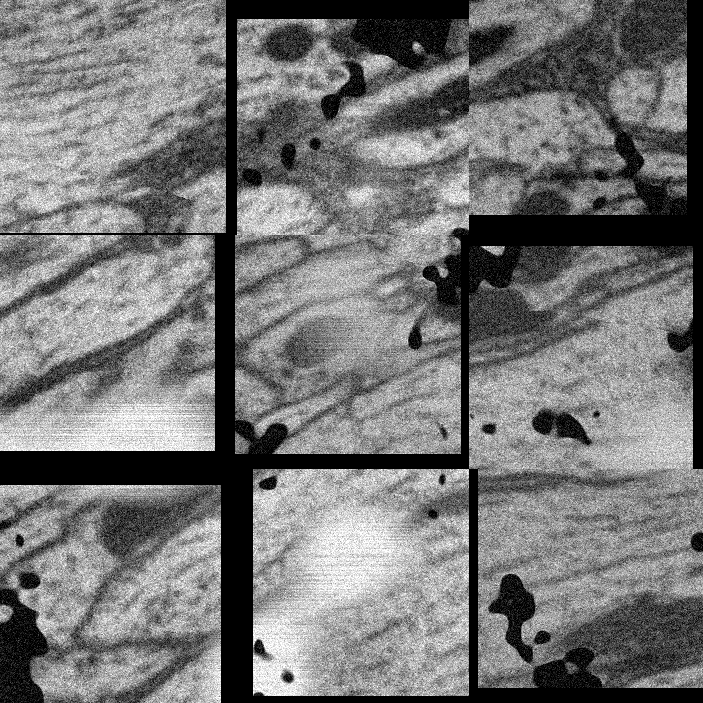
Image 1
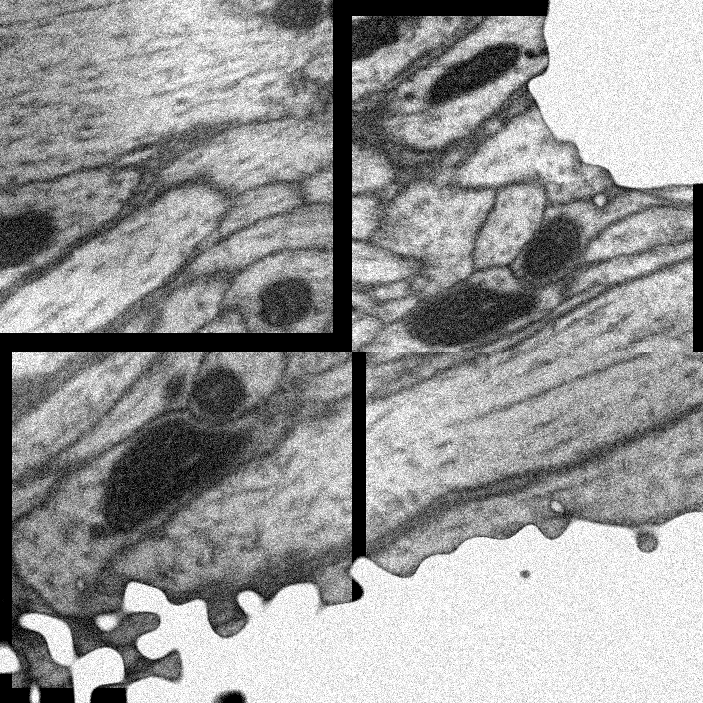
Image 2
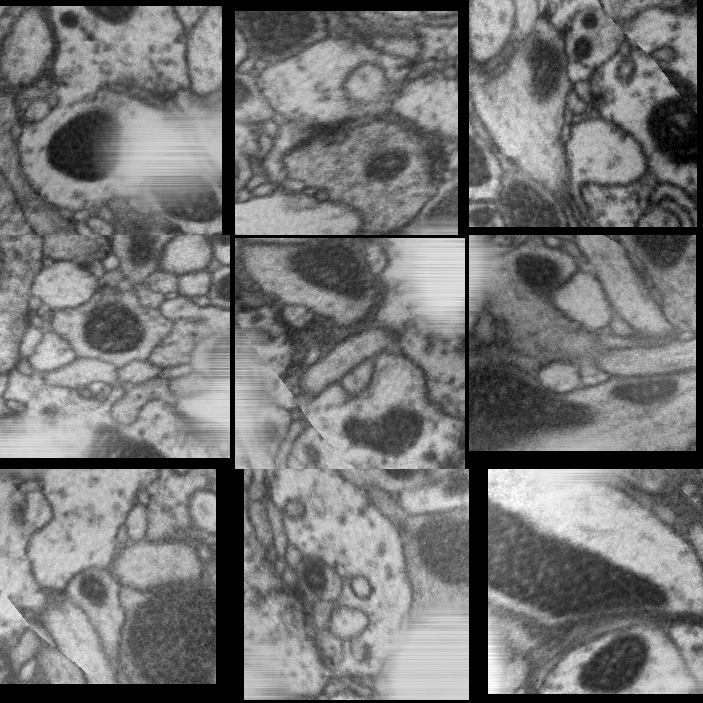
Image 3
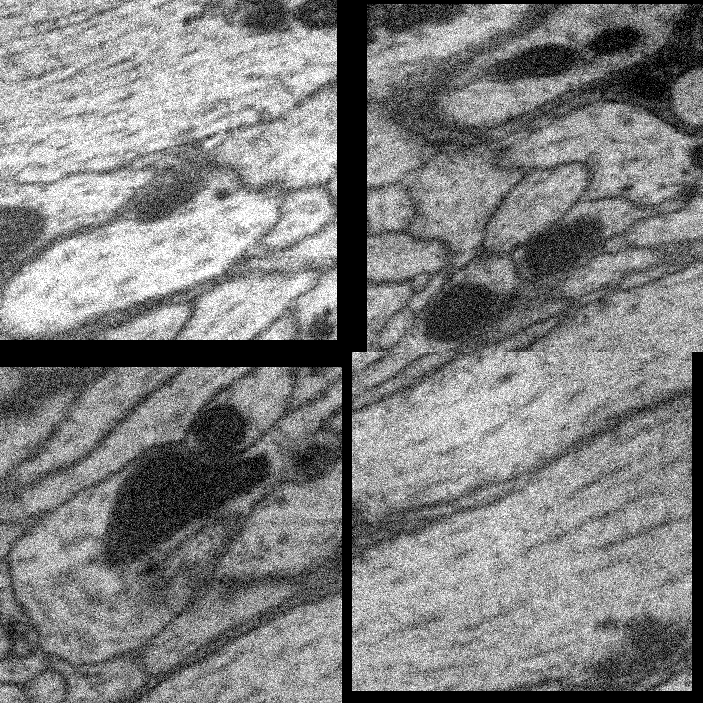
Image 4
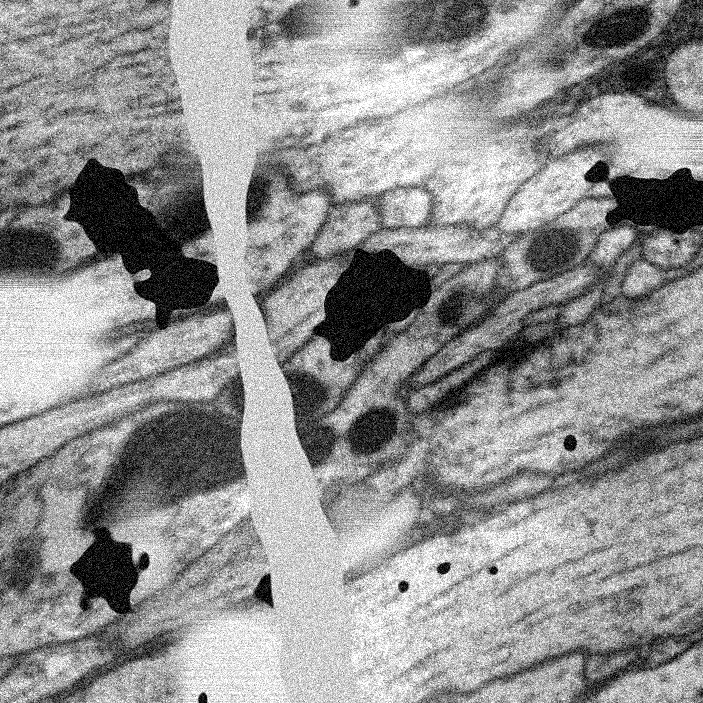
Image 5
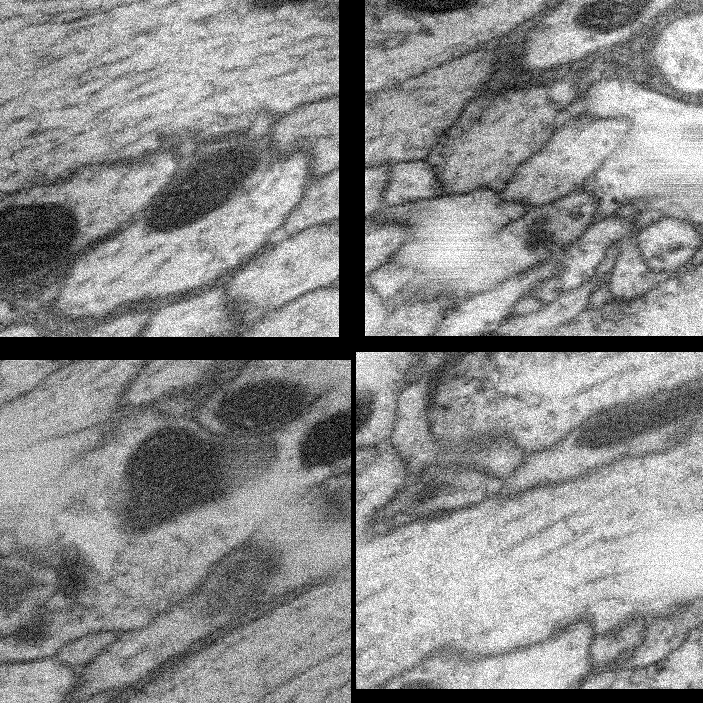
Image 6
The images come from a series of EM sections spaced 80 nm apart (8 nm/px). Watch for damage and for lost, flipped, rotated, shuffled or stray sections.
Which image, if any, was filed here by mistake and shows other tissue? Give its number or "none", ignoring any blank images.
3

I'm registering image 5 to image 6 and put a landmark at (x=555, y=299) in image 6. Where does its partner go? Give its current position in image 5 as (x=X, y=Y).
(x=564, y=312)

